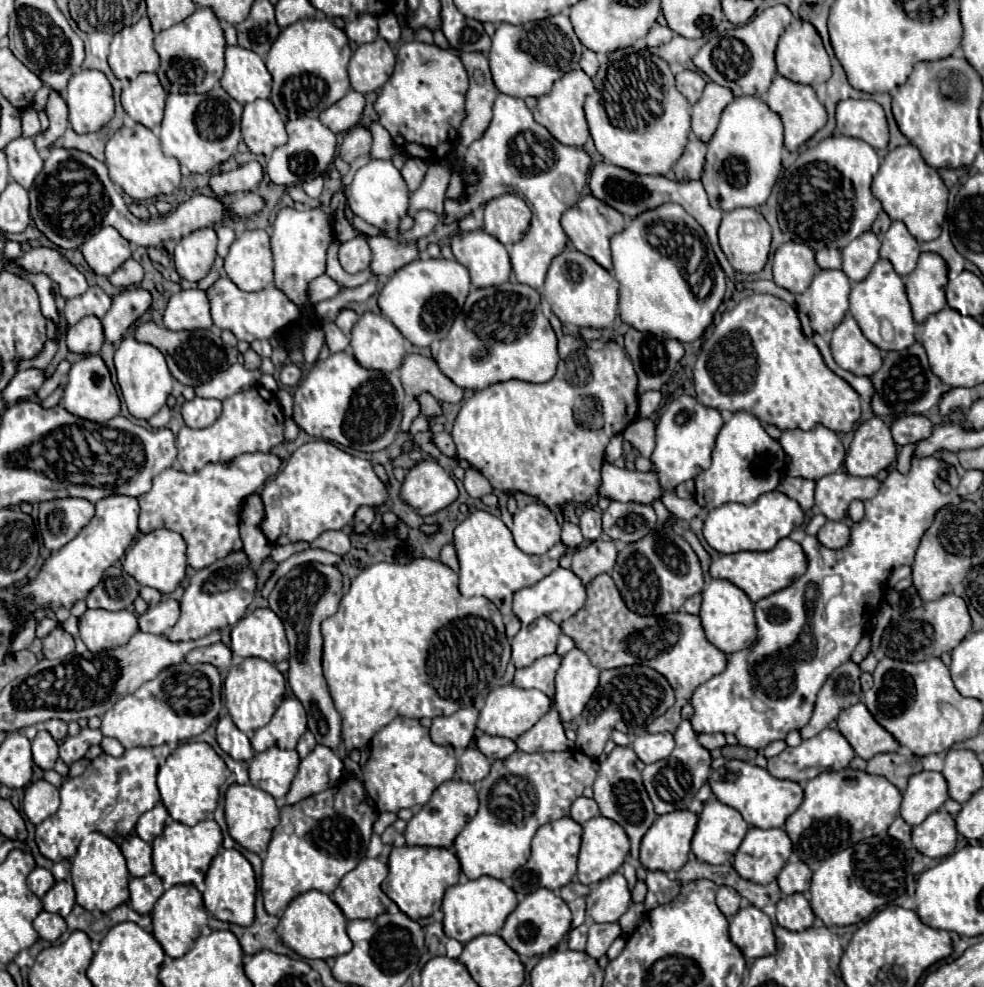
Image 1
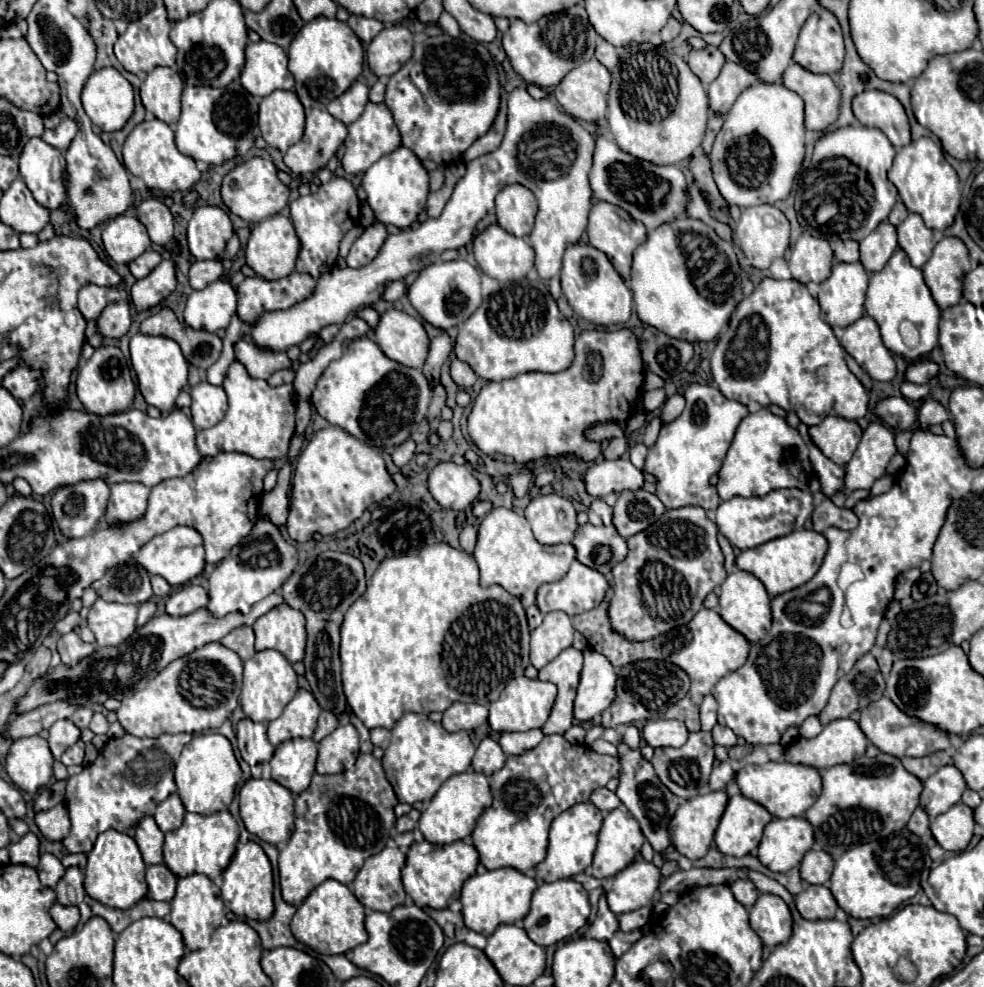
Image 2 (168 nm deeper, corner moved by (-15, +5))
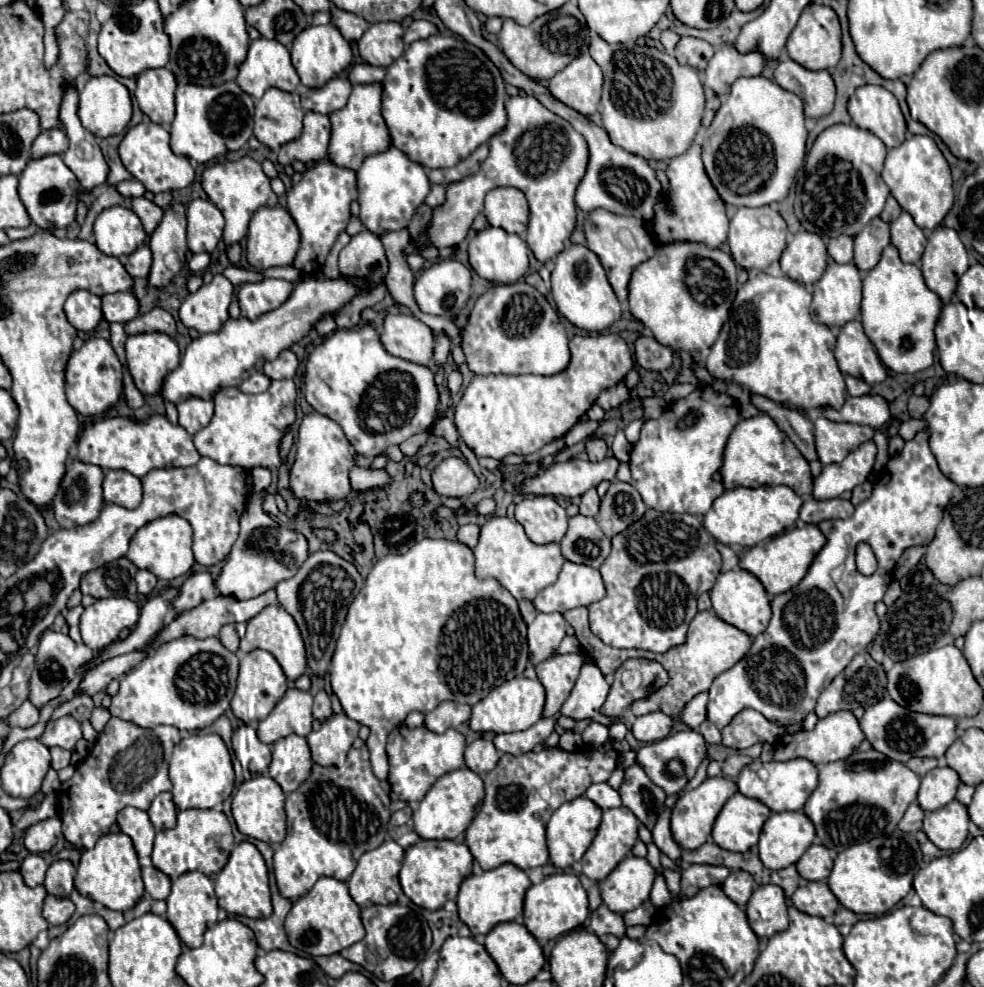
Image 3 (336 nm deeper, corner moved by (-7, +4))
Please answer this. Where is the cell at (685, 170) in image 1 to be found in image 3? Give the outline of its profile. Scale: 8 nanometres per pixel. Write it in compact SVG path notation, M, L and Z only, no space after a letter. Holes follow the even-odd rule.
M706 90L706 112L704 112L704 120L702 124L708 126L716 114L716 110L720 108L720 98L716 98L716 94L712 94L712 90Z

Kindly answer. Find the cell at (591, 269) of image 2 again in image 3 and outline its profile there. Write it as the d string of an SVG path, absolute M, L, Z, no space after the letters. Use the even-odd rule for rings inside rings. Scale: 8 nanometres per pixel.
M572 244L568 250L562 250L556 256L556 266L552 270L552 298L564 318L568 318L576 328L588 332L602 332L610 328L622 314L620 302L598 256L580 244Z

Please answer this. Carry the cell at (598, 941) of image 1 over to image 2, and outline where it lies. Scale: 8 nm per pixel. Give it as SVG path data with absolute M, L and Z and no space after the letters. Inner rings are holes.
M642 907L638 911L632 911L632 913L624 913L618 917L618 923L620 923L620 931L634 931L634 929L642 929L646 923L648 923L648 917L650 917L650 907Z

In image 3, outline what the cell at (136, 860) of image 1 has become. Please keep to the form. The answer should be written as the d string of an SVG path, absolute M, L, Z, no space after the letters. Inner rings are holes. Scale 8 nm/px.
M128 806L128 808L120 810L116 822L118 822L120 830L132 838L134 848L136 848L140 858L152 854L156 830L154 830L154 826L152 826L152 822L144 810Z

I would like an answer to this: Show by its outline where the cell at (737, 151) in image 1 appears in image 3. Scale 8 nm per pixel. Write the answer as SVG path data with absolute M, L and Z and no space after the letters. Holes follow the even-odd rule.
M764 76L738 78L732 84L728 98L718 108L712 124L704 130L704 142L702 142L704 168L714 188L718 190L720 198L734 206L764 206L784 200L790 192L796 172L804 164L806 140L808 140L808 130L804 126L804 120L806 120L804 104L794 92L780 88L776 82Z

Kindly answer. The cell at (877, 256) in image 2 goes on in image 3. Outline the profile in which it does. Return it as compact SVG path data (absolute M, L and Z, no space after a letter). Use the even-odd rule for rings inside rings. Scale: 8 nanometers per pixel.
M874 218L872 222L868 222L868 226L864 226L860 234L854 236L854 264L864 272L872 270L888 244L890 226L882 218Z

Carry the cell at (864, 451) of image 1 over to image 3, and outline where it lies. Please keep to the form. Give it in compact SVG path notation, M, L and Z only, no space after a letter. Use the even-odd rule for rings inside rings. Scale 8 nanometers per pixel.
M864 442L854 452L850 452L840 464L828 464L814 478L814 498L830 500L838 498L842 492L850 492L866 480L874 466L876 446L874 442Z

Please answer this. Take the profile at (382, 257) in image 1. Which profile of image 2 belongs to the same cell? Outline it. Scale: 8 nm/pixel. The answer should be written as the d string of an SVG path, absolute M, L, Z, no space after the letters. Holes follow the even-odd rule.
M516 87L508 95L508 125L500 147L466 163L466 173L456 183L440 217L426 219L418 229L388 235L380 253L360 269L334 267L324 273L314 295L306 301L284 311L264 313L258 323L250 327L254 343L274 351L286 351L290 345L300 345L308 335L318 335L318 331L330 323L342 325L348 315L380 301L382 289L390 281L402 279L412 271L420 271L436 263L446 249L466 245L474 237L474 229L484 213L494 209L496 193L512 183L528 187L538 199L540 209L528 239L536 251L536 271L540 279L550 281L562 269L566 247L570 243L578 243L586 231L588 211L592 207L588 173L592 169L594 149L596 139L580 121L564 115L556 103L548 99L536 101L524 87Z

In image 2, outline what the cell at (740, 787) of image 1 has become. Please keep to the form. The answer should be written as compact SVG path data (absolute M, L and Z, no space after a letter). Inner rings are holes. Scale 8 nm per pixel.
M768 761L764 765L748 763L738 769L736 783L744 797L756 801L758 805L764 805L768 809L768 813L772 813L774 817L780 817L780 819L802 817L822 793L820 773L814 767L792 765L786 761Z

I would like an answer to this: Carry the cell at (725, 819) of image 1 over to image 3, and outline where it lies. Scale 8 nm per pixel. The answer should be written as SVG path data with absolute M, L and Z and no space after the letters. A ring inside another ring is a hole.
M736 792L720 810L712 828L718 846L730 852L746 852L758 842L760 830L770 816L770 808L756 798Z

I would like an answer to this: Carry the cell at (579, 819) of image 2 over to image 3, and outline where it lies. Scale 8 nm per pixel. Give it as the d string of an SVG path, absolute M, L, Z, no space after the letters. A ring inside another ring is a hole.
M580 796L576 800L564 802L550 818L548 826L546 826L546 838L548 838L548 850L550 850L550 862L556 868L570 868L574 862L578 862L584 852L588 850L588 846L592 844L596 830L600 826L600 818L602 818L602 810L588 800L586 796Z

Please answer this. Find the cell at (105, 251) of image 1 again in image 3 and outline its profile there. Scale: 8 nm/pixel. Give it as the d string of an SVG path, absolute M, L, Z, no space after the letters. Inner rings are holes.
M110 206L102 210L94 222L96 246L108 256L132 254L144 244L146 232L140 218L124 206Z

